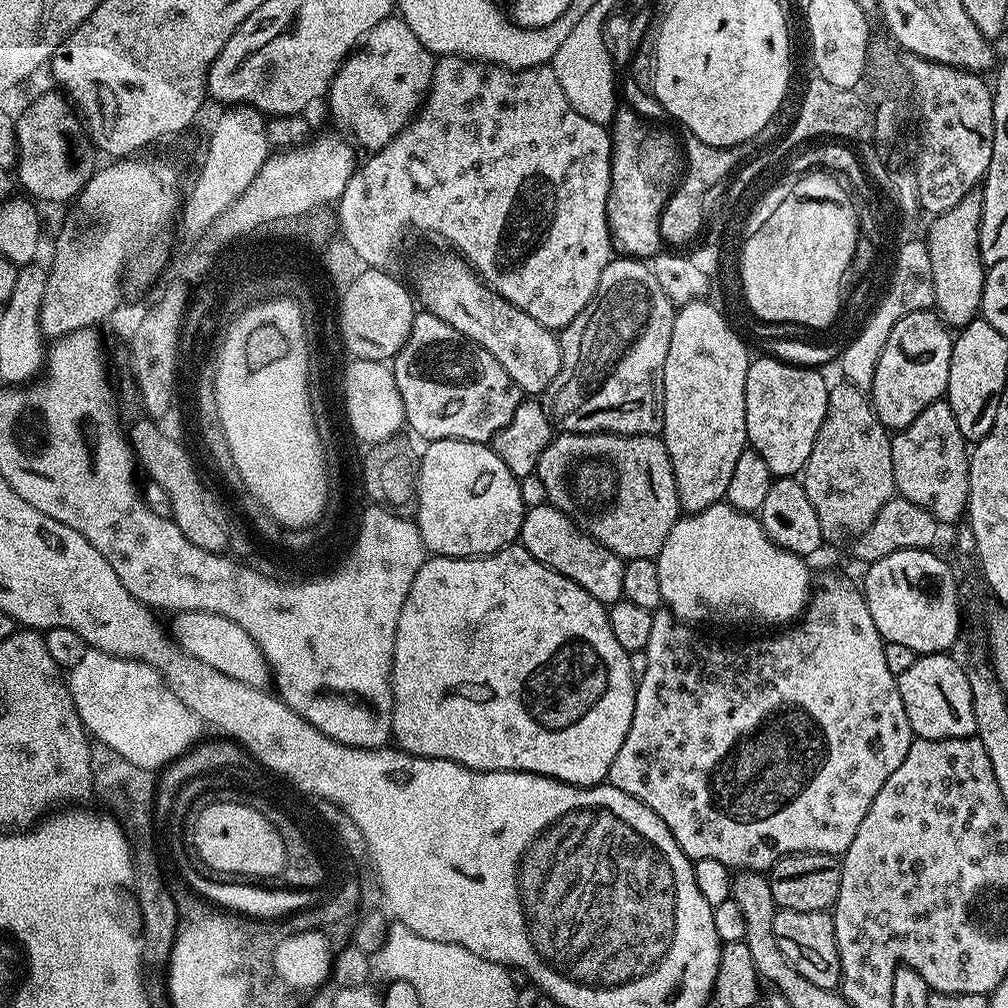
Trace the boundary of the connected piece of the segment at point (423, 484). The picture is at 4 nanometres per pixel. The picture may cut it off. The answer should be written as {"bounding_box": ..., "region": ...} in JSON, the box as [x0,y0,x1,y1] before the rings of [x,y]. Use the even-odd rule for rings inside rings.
{"bounding_box":[414,440,526,558],"region":[[[433,440],[427,445],[428,448],[418,460],[418,487],[416,490],[414,515],[415,523],[420,526],[420,533],[424,539],[425,549],[429,553],[438,556],[458,556],[461,558],[471,558],[474,556],[490,556],[493,552],[501,552],[502,549],[508,547],[519,537],[520,527],[524,521],[526,511],[526,503],[524,504],[524,496],[520,493],[521,481],[514,474],[510,474],[510,470],[506,470],[506,462],[502,462],[502,458],[498,458],[498,454],[487,443],[479,444],[478,442],[470,442],[469,440]]]}

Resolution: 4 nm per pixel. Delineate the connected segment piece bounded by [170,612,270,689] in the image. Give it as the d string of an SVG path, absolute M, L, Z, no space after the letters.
M178 612L171 620L170 635L187 656L193 656L198 662L206 662L206 666L214 666L214 670L238 682L246 682L246 686L251 688L269 687L270 669L266 658L254 638L250 638L250 634L242 630L242 626L230 622L230 618L209 612Z

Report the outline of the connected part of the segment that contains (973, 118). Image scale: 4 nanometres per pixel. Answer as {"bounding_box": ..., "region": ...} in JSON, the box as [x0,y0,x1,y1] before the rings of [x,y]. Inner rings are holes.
{"bounding_box":[907,56,994,214],"region":[[[913,56],[907,61],[908,80],[916,95],[914,108],[920,111],[920,153],[916,156],[916,186],[921,209],[939,214],[958,206],[983,181],[990,166],[990,150],[994,150],[994,102],[989,81],[983,75],[961,72],[938,62]]]}

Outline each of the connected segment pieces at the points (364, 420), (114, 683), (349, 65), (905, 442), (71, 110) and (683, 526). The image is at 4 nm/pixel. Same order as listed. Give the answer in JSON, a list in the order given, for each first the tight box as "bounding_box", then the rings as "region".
[{"bounding_box":[343,360,405,445],"region":[[[379,360],[351,361],[352,365],[343,369],[344,405],[348,411],[348,421],[352,427],[353,437],[357,441],[365,440],[365,445],[380,444],[393,439],[401,427],[405,427],[402,394],[394,382],[394,374],[387,363]]]},{"bounding_box":[66,650,205,769],"region":[[[86,650],[80,661],[71,665],[70,671],[66,676],[68,693],[72,695],[89,737],[114,750],[114,754],[122,754],[122,758],[126,758],[126,762],[134,762],[134,766],[163,769],[165,764],[180,756],[181,747],[175,742],[186,742],[185,747],[189,749],[200,743],[205,735],[204,721],[198,718],[198,714],[194,714],[194,710],[190,710],[190,706],[186,706],[186,702],[178,702],[174,690],[164,681],[160,672],[142,660],[127,660],[106,652]]]},{"bounding_box":[326,14,435,149],"region":[[[391,14],[364,35],[337,70],[326,93],[333,122],[361,149],[386,147],[420,111],[435,69],[432,52],[414,38],[414,30],[399,15]]]},{"bounding_box":[892,399,970,525],"region":[[[947,399],[935,400],[910,426],[892,436],[897,493],[914,502],[914,506],[922,506],[941,525],[954,523],[965,515],[968,507],[969,455],[970,448],[962,430],[958,430],[954,410],[950,410]]]},{"bounding_box":[14,90,98,204],"region":[[[51,90],[29,99],[16,122],[16,162],[14,176],[33,201],[45,200],[48,204],[75,201],[92,173],[98,167],[98,153],[75,107],[67,96]]]},{"bounding_box":[654,502,814,626],"region":[[[727,502],[715,504],[701,512],[681,515],[670,530],[670,534],[666,534],[666,542],[662,542],[662,550],[654,559],[658,566],[658,582],[662,589],[663,607],[671,612],[677,620],[689,626],[701,626],[700,624],[780,624],[776,626],[788,626],[803,616],[814,591],[812,572],[808,569],[809,561],[805,557],[796,556],[790,550],[775,544],[753,513],[739,512]]]}]

